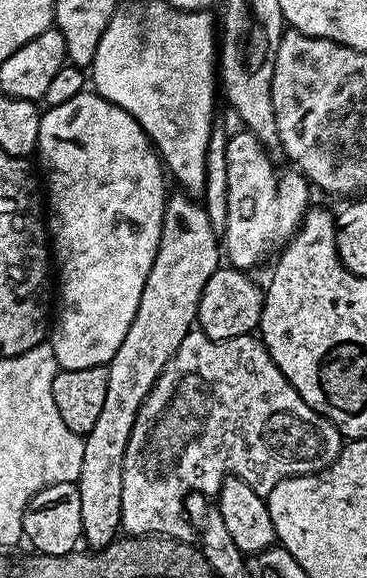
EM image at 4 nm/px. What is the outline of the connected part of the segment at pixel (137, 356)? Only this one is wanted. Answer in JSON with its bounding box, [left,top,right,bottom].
[80,193,220,549]

